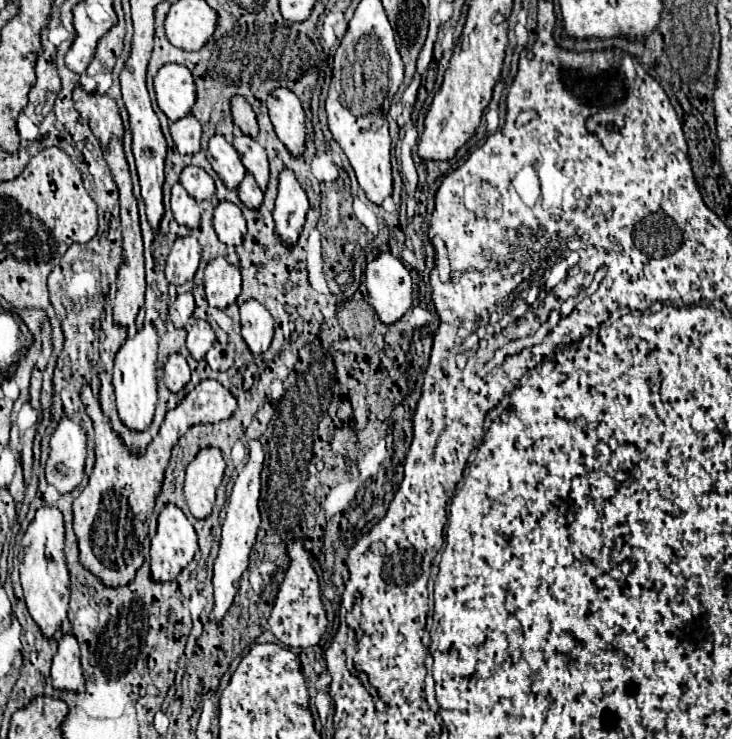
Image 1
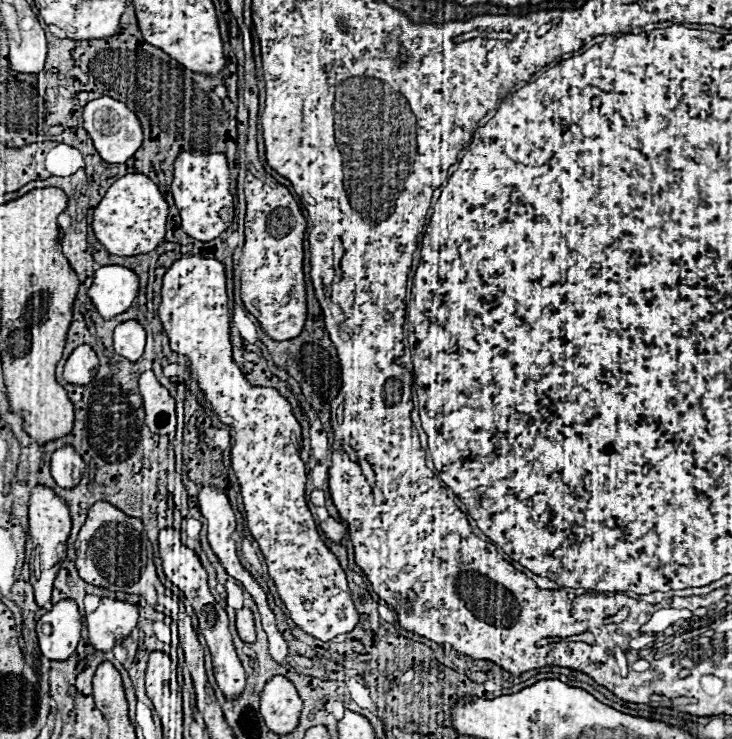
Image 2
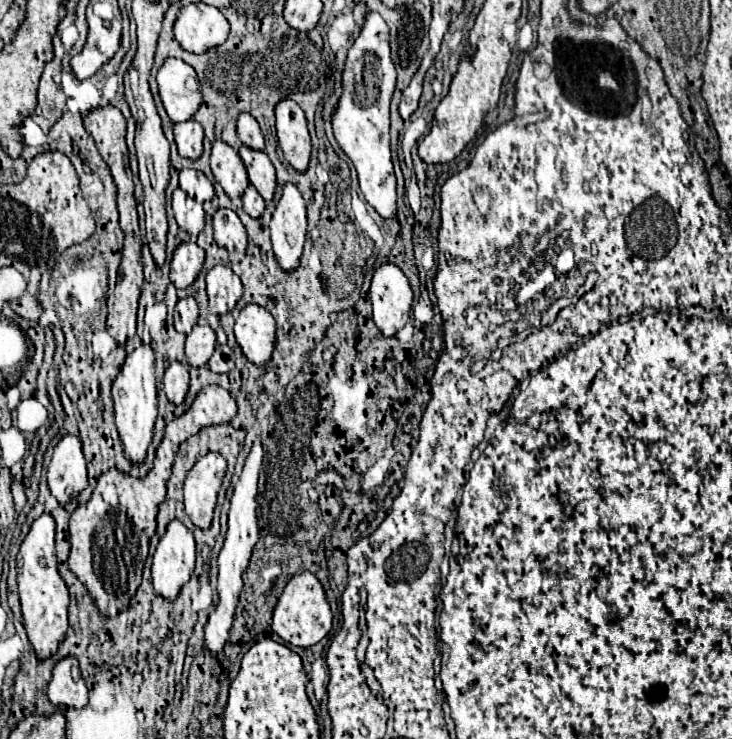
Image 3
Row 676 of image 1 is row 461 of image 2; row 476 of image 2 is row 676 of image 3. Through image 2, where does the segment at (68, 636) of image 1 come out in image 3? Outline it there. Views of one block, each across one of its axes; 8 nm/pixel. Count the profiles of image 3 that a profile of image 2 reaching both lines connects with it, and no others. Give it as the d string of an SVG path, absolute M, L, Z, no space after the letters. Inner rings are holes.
M66 656L56 664L48 686L48 700L54 706L66 708L84 708L84 704L88 704L88 688L80 676L74 656Z

